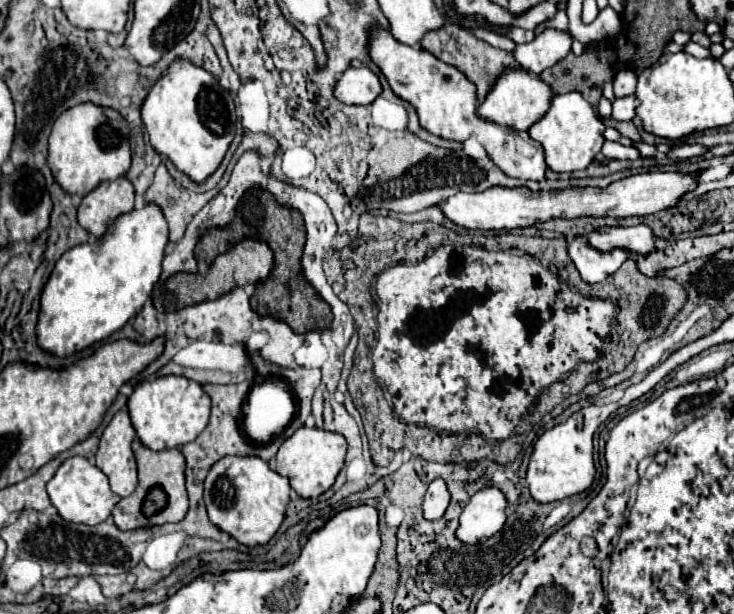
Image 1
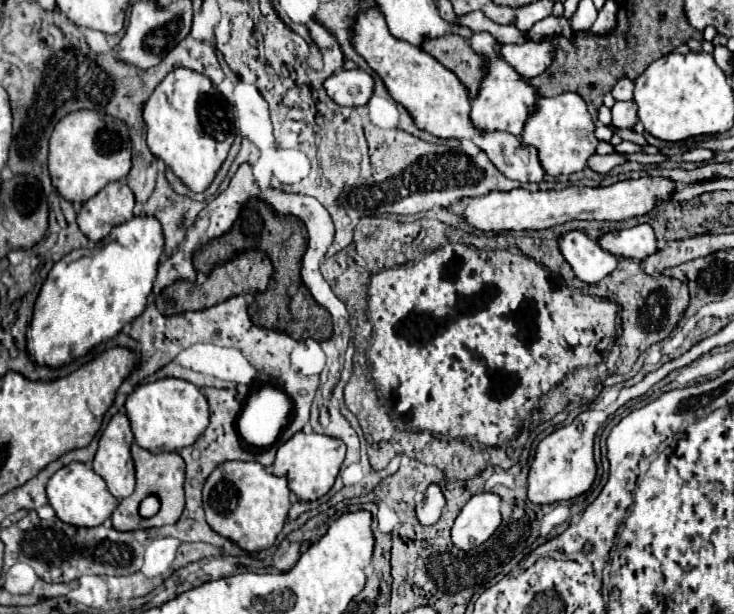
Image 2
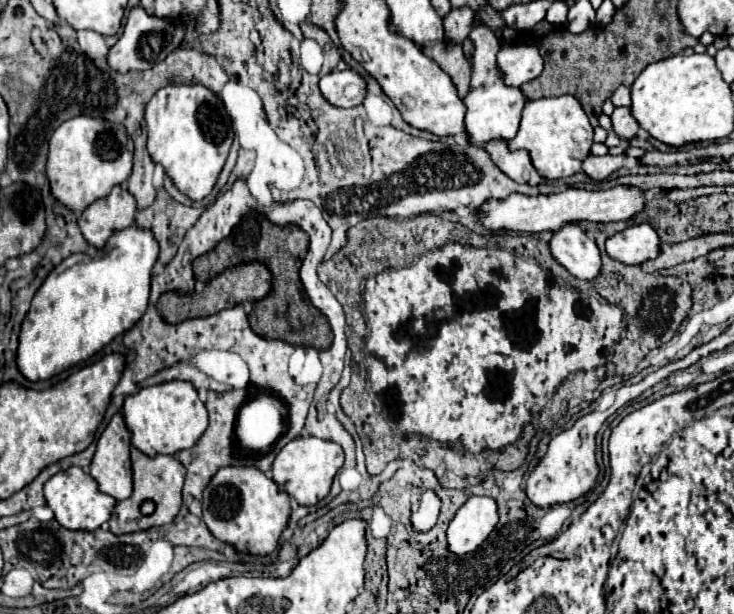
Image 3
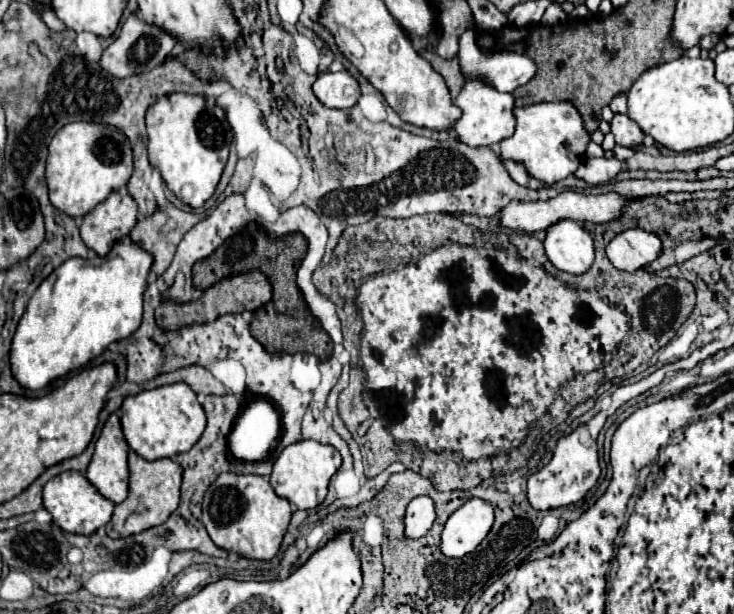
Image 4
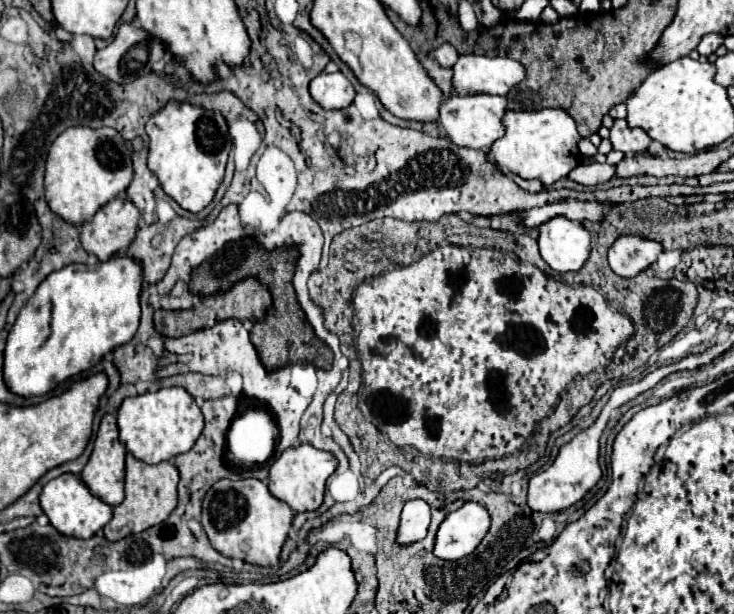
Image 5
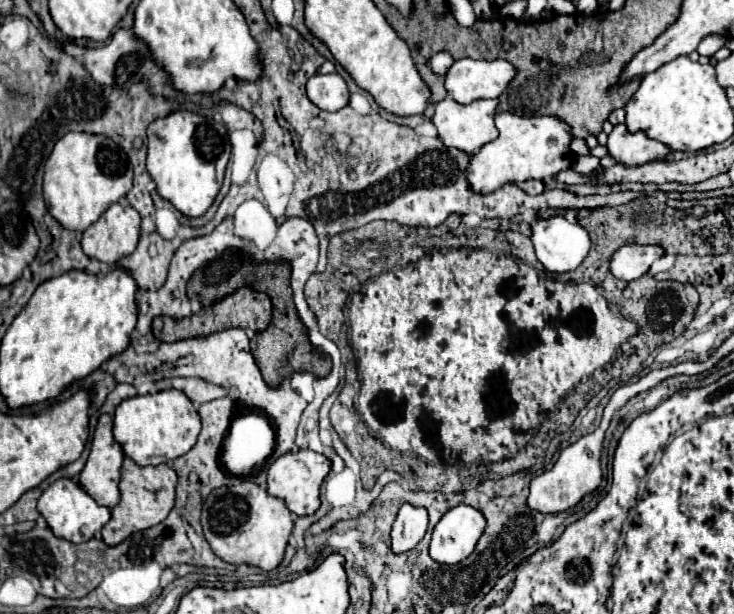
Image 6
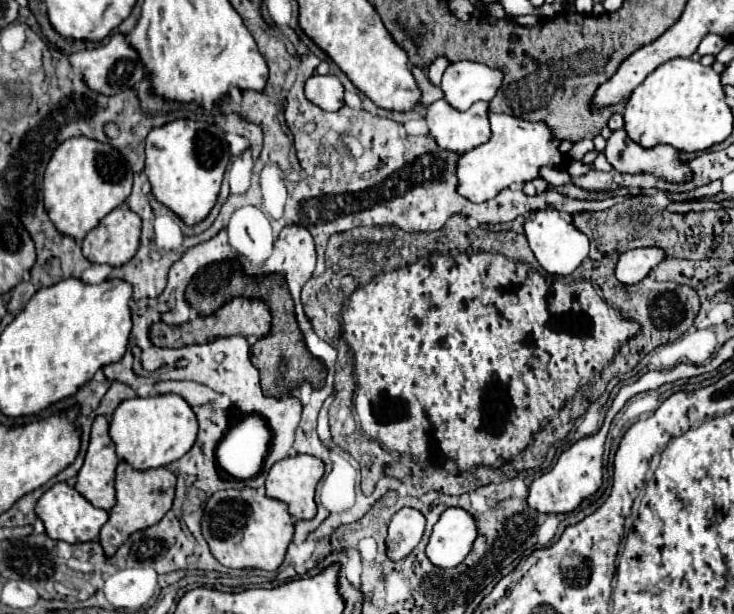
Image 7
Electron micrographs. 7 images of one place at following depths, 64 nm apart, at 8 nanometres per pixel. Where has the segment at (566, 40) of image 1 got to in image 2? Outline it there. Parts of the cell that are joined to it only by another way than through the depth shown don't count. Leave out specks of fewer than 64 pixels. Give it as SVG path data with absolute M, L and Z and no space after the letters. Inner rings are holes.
M544 38L540 42L528 40L526 44L508 44L500 48L500 56L520 74L520 78L530 80L540 76L552 62L556 46L552 38Z

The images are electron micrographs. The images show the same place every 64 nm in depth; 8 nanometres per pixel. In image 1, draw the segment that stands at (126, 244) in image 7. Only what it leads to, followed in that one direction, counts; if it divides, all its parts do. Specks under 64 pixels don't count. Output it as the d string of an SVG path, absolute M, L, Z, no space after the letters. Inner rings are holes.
M118 178L112 182L102 182L94 192L82 198L82 204L78 208L78 224L92 236L100 238L108 226L120 216L134 208L134 186L126 178Z

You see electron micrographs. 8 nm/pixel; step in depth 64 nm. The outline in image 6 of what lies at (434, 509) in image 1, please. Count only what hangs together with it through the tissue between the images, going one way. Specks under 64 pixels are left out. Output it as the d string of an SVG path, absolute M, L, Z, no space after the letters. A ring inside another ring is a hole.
M404 504L392 524L392 552L394 554L404 554L412 550L426 534L428 526L428 512L424 508L416 508L412 504Z

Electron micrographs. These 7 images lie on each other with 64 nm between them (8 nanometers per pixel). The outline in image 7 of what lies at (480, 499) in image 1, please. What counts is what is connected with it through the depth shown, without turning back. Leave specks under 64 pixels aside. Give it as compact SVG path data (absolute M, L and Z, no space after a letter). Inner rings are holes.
M448 508L432 528L426 556L438 568L454 568L472 550L476 536L474 518L462 508Z

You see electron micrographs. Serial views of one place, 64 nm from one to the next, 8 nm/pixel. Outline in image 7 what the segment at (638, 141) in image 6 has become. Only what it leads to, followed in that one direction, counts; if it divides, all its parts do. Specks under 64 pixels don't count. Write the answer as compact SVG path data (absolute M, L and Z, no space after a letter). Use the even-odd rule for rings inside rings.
M624 130L612 132L612 136L606 142L604 154L606 154L606 160L612 164L612 168L622 174L652 174L664 182L674 182L674 184L692 180L692 170L688 166L688 156L684 152L664 144L654 148L642 148L636 142L632 142Z

